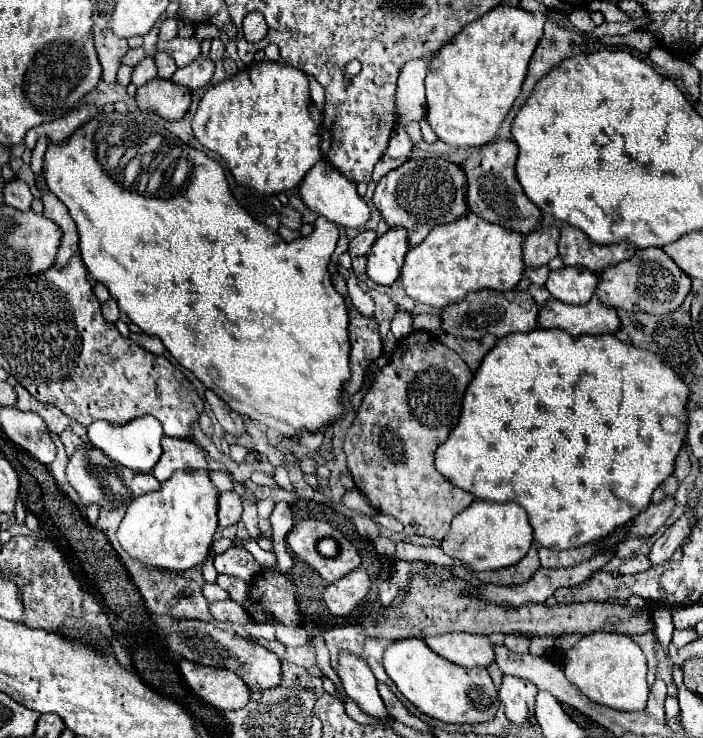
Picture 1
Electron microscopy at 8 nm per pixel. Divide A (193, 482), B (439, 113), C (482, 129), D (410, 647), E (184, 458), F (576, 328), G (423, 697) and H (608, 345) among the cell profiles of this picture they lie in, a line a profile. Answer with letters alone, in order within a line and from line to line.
A
B C
D G
E
F
H

